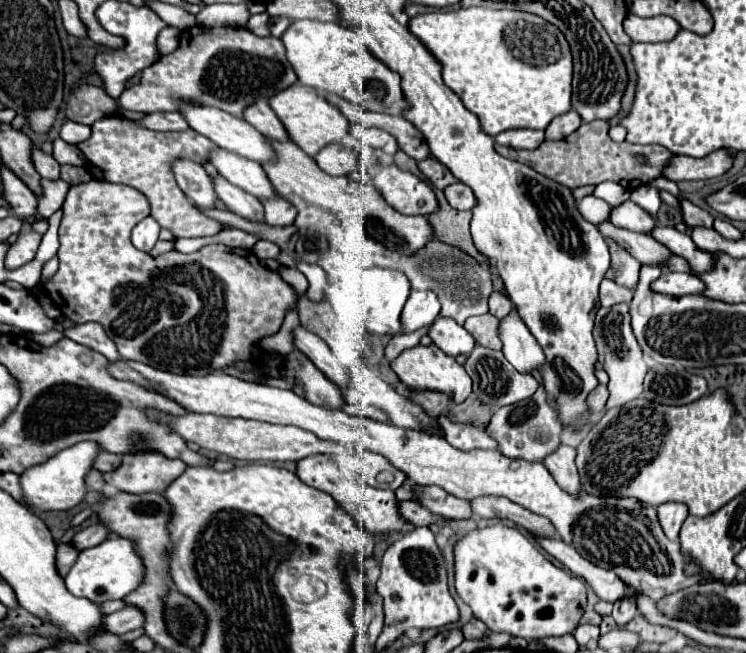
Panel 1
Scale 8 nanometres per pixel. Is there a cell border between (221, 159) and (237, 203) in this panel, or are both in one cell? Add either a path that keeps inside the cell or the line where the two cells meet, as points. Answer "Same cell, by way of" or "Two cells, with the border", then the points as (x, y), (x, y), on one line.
Two cells, with the border (219, 174), (232, 185), (240, 187), (246, 193), (261, 200)

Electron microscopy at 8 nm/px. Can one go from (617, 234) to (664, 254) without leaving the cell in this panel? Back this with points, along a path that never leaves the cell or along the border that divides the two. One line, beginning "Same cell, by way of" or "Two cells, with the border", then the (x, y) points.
Same cell, by way of (640, 250)

